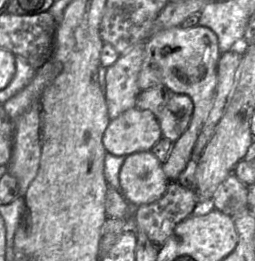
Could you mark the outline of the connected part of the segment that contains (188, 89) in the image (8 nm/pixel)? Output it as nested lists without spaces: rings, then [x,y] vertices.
[[[200,25],[191,28],[177,26],[161,30],[146,42],[145,53],[138,75],[140,90],[163,85],[171,93],[189,96],[194,105],[188,128],[173,143],[170,154],[162,165],[164,174],[170,182],[177,182],[176,179],[191,159],[193,147],[211,110],[217,87],[217,68],[220,56],[217,35],[210,28]]]

